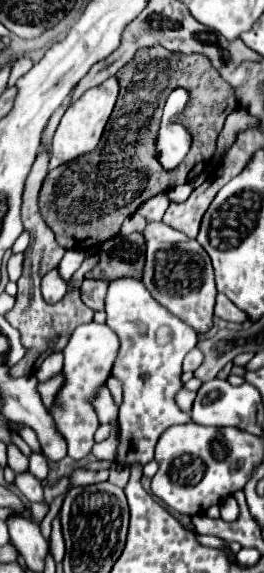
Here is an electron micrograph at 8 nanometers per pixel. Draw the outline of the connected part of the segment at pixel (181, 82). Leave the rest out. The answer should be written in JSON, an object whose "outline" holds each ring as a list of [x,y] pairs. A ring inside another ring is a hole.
{"outline":[[[162,46],[142,48],[116,72],[116,78],[120,94],[100,144],[86,156],[78,156],[56,170],[50,170],[38,196],[44,222],[52,228],[56,242],[66,250],[88,250],[90,246],[116,236],[122,222],[148,198],[168,192],[178,184],[186,184],[202,172],[208,160],[214,158],[216,138],[222,132],[228,112],[238,106],[234,90],[230,84],[222,82],[204,54],[176,54]],[[174,88],[184,88],[190,94],[178,120],[190,130],[192,148],[178,168],[166,172],[156,160],[154,140],[164,100]]]}

